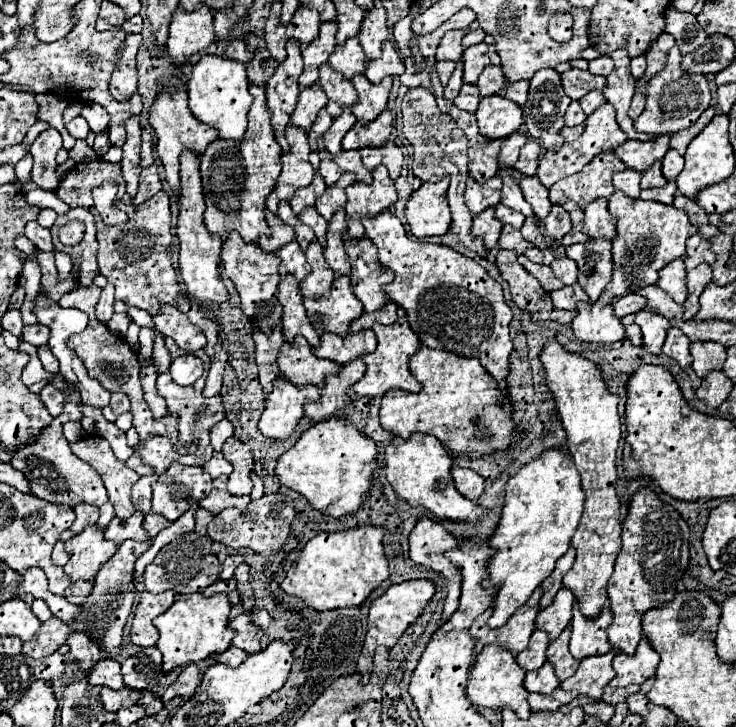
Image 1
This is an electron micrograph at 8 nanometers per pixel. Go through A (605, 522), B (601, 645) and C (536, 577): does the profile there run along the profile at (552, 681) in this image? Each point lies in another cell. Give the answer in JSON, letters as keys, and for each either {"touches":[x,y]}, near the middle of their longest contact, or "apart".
{"A":"apart","B":"apart","C":"apart"}

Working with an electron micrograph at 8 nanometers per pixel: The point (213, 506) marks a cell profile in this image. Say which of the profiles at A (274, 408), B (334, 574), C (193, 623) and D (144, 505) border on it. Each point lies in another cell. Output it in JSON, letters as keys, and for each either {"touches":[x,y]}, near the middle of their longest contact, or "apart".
{"A":"apart","B":"apart","C":"apart","D":"apart"}

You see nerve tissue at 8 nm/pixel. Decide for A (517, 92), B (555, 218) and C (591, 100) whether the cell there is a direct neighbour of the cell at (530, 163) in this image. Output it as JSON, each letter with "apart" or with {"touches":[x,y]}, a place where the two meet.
{"A":"apart","B":"apart","C":"apart"}

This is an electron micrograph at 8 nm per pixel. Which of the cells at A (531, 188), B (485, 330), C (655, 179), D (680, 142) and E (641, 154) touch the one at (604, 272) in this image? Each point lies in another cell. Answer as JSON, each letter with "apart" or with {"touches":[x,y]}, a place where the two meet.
{"A":"apart","B":"apart","C":"apart","D":"apart","E":"apart"}

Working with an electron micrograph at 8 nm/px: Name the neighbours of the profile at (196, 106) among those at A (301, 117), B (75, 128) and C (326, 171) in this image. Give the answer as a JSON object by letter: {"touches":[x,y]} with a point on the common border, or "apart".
{"A":"apart","B":"apart","C":"apart"}

